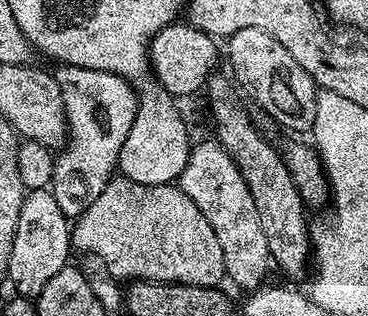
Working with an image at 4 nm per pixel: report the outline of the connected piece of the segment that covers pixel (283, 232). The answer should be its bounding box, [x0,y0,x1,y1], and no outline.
[205,72,311,276]

